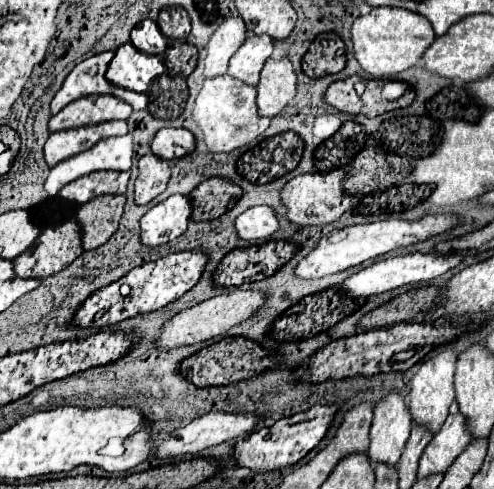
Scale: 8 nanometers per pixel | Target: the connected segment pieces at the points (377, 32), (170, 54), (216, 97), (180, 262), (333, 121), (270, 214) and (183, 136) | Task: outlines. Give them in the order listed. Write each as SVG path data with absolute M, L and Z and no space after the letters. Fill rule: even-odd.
M391 6L373 8L371 12L359 16L353 22L351 36L353 36L355 58L359 60L361 68L373 74L375 78L389 78L415 66L421 60L423 52L435 40L433 26L425 16L405 8L391 8Z
M173 40L163 54L169 74L189 76L197 66L197 48L187 40Z
M229 74L213 76L205 80L203 90L195 102L193 118L201 126L205 134L205 144L211 152L233 152L253 142L259 134L263 134L269 128L271 118L259 116L255 96L257 96L255 86L249 86Z
M187 250L187 252L175 252L175 254L167 254L165 258L159 258L155 262L147 262L143 266L137 266L133 268L127 276L123 276L121 280L101 288L97 294L89 296L85 300L85 304L77 310L75 314L75 324L79 326L93 326L97 322L97 326L111 326L111 324L117 324L125 318L131 318L135 314L141 314L141 312L153 312L153 310L159 310L171 302L175 302L177 298L181 298L185 292L189 292L201 278L205 266L209 262L209 256L201 250ZM121 284L129 284L131 286L131 296L129 298L123 298L119 294L119 288ZM105 308L105 314L101 318L97 318L95 314L99 310Z
M333 112L333 114L323 114L315 120L313 126L313 134L321 140L321 138L329 138L341 124L343 124L343 114L341 112Z
M253 206L235 220L235 228L243 240L271 238L279 230L279 220L271 206Z
M163 128L155 134L151 148L159 158L171 160L171 154L177 154L177 148L183 154L191 154L195 150L195 136L183 128Z

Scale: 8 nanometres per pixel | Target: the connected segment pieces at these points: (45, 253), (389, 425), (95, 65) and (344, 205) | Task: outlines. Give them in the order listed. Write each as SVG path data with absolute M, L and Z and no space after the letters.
M67 220L61 226L43 230L37 242L13 264L19 278L47 278L67 268L81 254L81 228L77 220Z
M389 392L383 402L375 406L371 424L371 446L367 450L369 462L395 466L403 454L405 442L411 434L411 414L399 392Z
M109 50L109 52L95 54L87 60L83 60L81 64L77 64L71 70L71 74L65 78L61 90L55 94L55 98L51 102L51 114L57 114L69 102L73 102L81 96L89 96L89 94L111 94L111 96L117 96L117 98L129 102L135 110L147 108L147 94L117 88L115 84L111 84L105 78L107 66L113 56L115 56L115 52Z
M343 168L331 170L327 174L301 174L301 176L295 176L283 188L283 204L287 206L289 220L299 224L299 226L331 224L331 222L339 220L345 210L351 210L355 206L353 198L343 190L343 178L345 178Z

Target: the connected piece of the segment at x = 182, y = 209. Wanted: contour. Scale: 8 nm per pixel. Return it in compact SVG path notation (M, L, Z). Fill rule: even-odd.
M175 194L153 206L141 218L141 242L147 246L161 246L187 230L191 216L191 200L187 196Z

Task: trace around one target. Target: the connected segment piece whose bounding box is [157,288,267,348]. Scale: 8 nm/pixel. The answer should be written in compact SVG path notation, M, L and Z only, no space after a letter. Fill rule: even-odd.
M233 288L227 294L209 298L209 300L205 300L205 302L193 306L193 308L183 310L173 320L169 320L161 330L157 346L159 348L175 348L175 346L187 346L187 344L205 342L205 340L211 340L215 336L221 336L227 330L231 330L233 326L251 318L259 308L265 306L265 300L267 300L267 294L263 290L249 290L249 288L247 290Z

